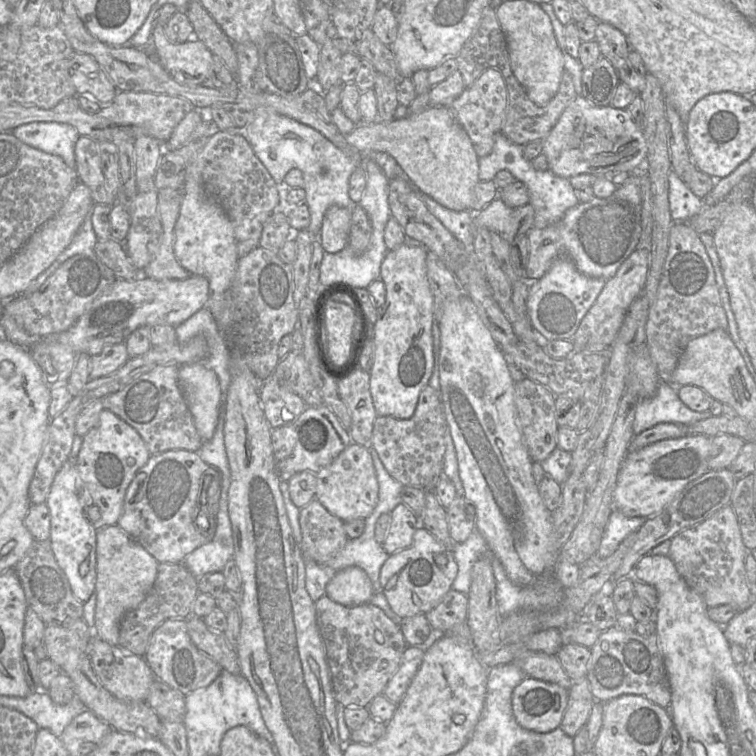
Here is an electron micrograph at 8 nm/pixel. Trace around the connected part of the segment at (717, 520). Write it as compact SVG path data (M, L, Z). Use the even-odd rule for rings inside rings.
M731 505L721 508L700 524L678 533L670 541L668 557L682 579L701 596L708 607L730 605L738 611L750 607L755 598L752 598L745 571L748 550L743 544Z

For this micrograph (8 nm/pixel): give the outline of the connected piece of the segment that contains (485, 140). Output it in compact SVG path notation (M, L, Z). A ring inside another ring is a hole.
M489 68L448 105L454 112L458 123L467 132L479 158L491 152L495 136L501 131L506 116L507 98L502 74L494 68Z

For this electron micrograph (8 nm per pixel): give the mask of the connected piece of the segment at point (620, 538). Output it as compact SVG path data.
M613 510L608 518L603 532L597 555L609 557L619 545L645 522L643 517L627 517L617 510Z

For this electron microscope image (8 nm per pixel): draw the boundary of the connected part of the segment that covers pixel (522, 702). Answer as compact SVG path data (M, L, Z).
M526 677L512 693L512 711L524 729L548 733L560 727L568 690L558 684Z

